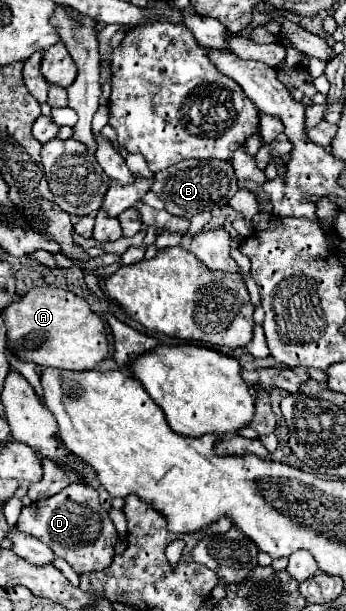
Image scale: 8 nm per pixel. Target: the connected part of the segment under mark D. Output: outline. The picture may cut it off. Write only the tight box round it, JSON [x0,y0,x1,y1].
[17,483,117,575]

